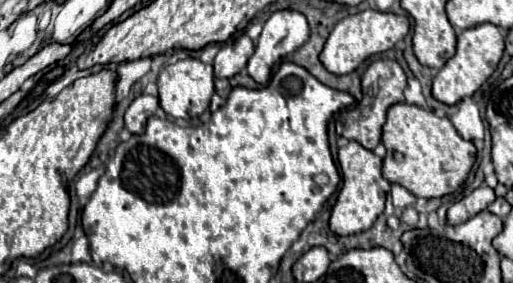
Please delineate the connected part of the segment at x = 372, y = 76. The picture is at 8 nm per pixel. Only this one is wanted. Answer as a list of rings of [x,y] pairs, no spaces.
[[[375,60],[363,74],[363,100],[353,108],[341,114],[336,123],[336,132],[347,140],[355,140],[367,150],[373,150],[381,142],[381,126],[385,124],[385,114],[389,106],[405,102],[403,90],[407,86],[407,76],[395,60]]]

